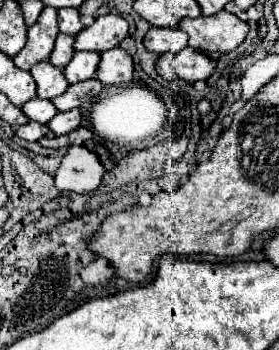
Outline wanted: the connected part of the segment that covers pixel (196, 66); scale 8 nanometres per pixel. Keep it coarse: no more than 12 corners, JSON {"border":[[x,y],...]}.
{"border":[[190,46],[172,56],[174,72],[190,84],[208,80],[216,62]]}

